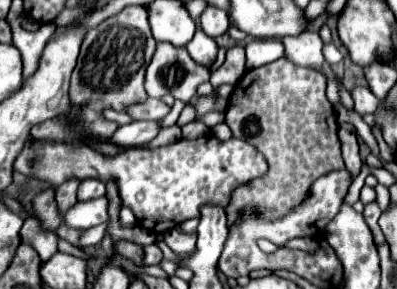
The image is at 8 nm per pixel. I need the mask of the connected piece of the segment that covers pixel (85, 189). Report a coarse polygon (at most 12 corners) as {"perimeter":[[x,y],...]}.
{"perimeter":[[86,178],[78,188],[78,200],[106,194],[104,182]]}

